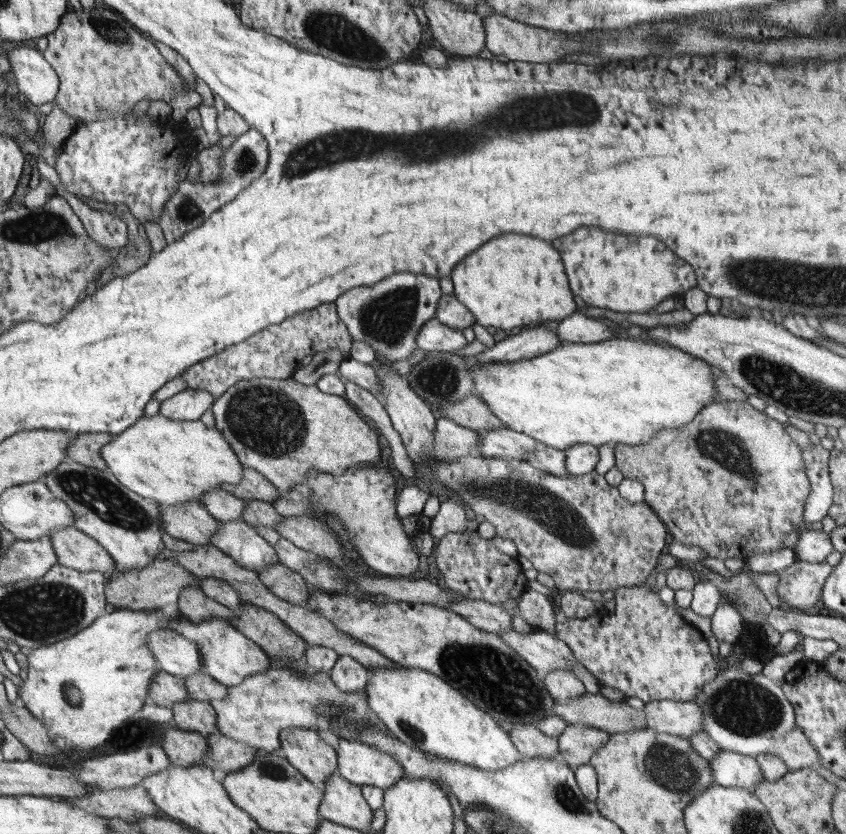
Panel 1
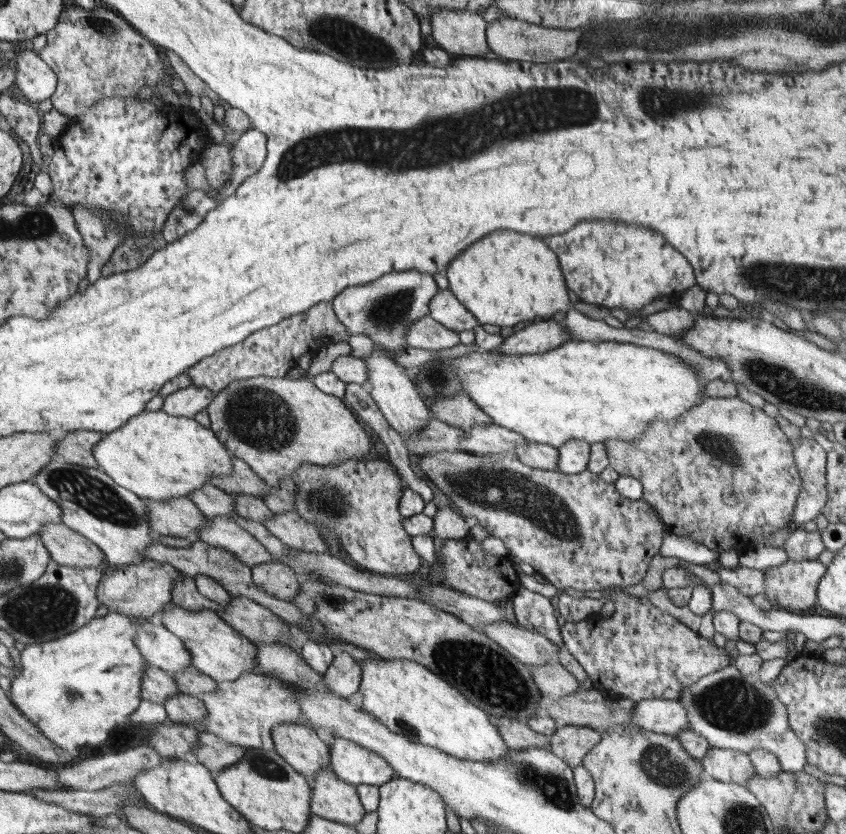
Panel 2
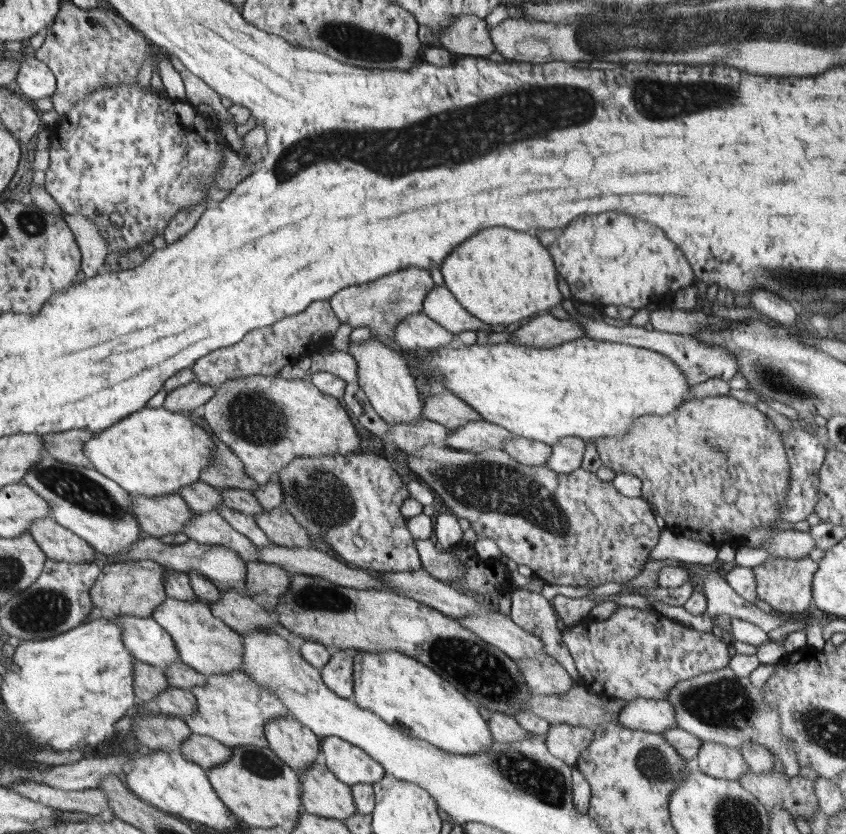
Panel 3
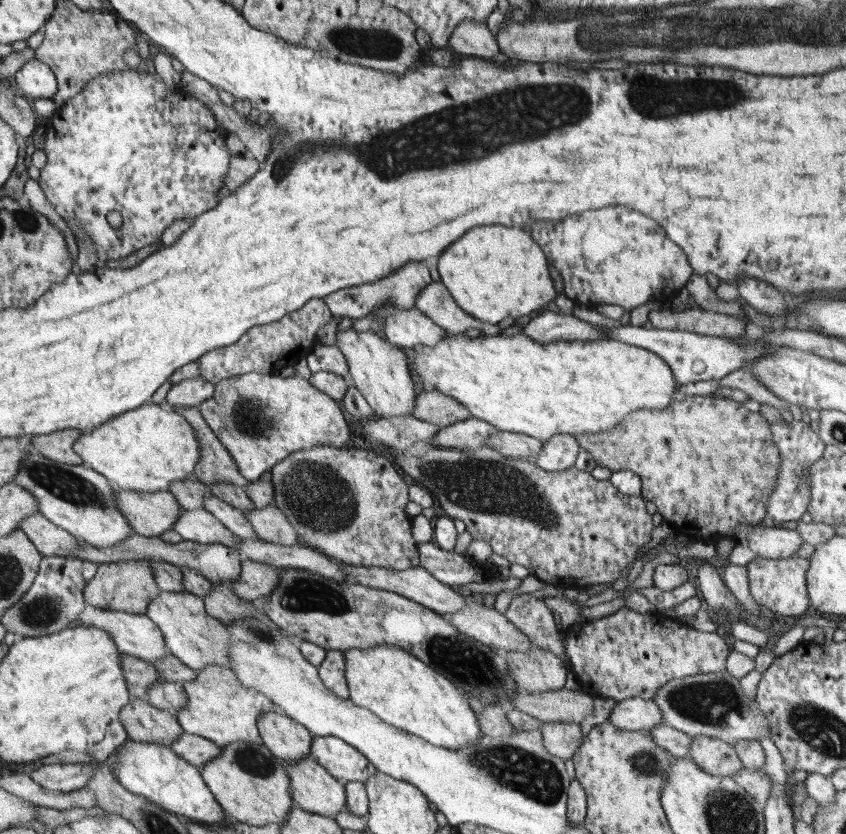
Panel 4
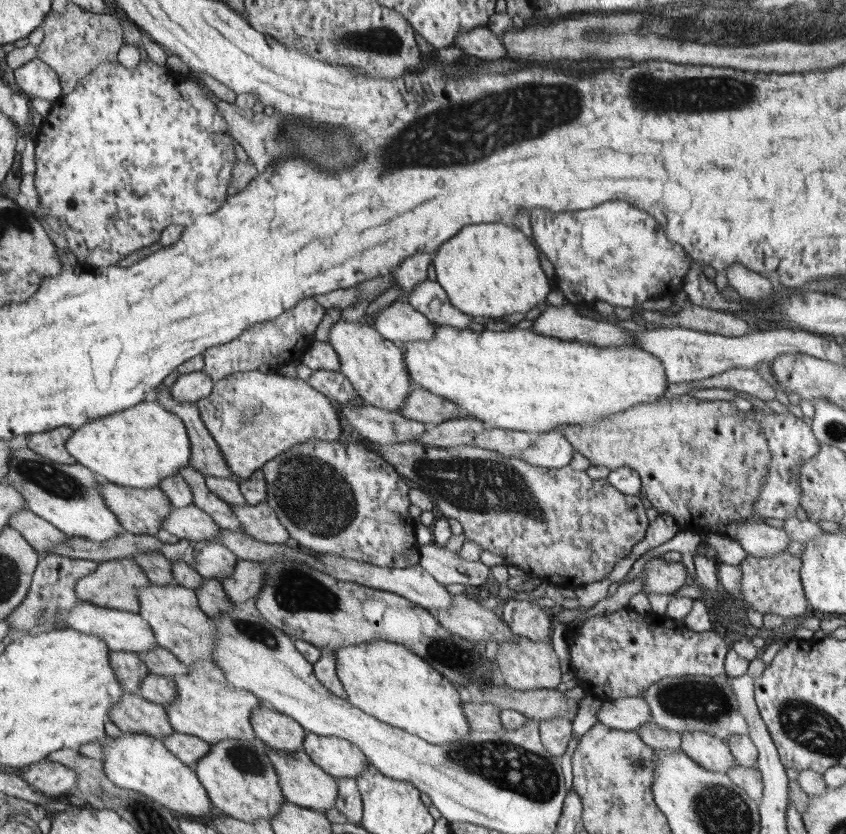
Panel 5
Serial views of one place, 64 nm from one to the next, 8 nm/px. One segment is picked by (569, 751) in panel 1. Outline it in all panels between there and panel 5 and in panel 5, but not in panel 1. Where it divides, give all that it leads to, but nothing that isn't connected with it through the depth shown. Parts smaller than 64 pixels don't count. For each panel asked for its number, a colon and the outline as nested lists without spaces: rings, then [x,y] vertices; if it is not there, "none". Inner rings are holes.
2: [[[563,726],[549,736],[549,752],[561,758],[567,766],[581,766],[583,756],[599,744],[599,730],[581,728],[581,726]]]
3: [[[557,724],[547,730],[545,746],[547,750],[563,760],[569,768],[573,768],[581,756],[581,752],[593,742],[593,728],[581,728],[581,726],[567,726]]]
4: [[[549,722],[541,726],[541,740],[551,756],[571,760],[579,746],[583,744],[585,734],[579,730],[579,724]]]
5: [[[551,718],[539,722],[539,740],[541,746],[555,758],[569,756],[569,750],[575,740],[571,740],[573,730],[567,718]]]

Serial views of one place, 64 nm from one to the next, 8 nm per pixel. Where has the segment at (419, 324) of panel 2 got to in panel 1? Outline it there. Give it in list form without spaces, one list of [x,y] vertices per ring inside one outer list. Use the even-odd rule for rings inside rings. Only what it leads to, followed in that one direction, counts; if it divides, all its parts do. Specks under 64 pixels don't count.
[[[427,320],[417,336],[417,346],[423,352],[455,352],[465,346],[465,338],[461,332],[441,324],[439,320]]]

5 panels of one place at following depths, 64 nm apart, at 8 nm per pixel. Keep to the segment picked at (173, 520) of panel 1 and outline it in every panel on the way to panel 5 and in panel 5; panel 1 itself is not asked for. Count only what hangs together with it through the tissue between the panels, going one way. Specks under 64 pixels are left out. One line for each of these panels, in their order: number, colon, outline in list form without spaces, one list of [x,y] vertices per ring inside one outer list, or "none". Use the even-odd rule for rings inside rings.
2: [[[177,498],[171,502],[143,500],[143,504],[147,506],[147,524],[151,530],[159,532],[159,536],[195,542],[207,520],[189,498]]]
3: [[[179,494],[171,496],[129,496],[133,506],[133,516],[139,524],[139,532],[145,538],[163,538],[167,534],[183,538],[183,526],[193,518],[193,510],[189,510]]]
4: [[[113,490],[115,504],[121,516],[127,520],[131,534],[145,538],[159,538],[163,532],[171,532],[173,524],[179,520],[179,504],[169,492],[125,492]]]
5: [[[103,480],[97,490],[123,530],[133,536],[157,536],[161,522],[171,512],[169,500],[159,488],[123,488]]]

